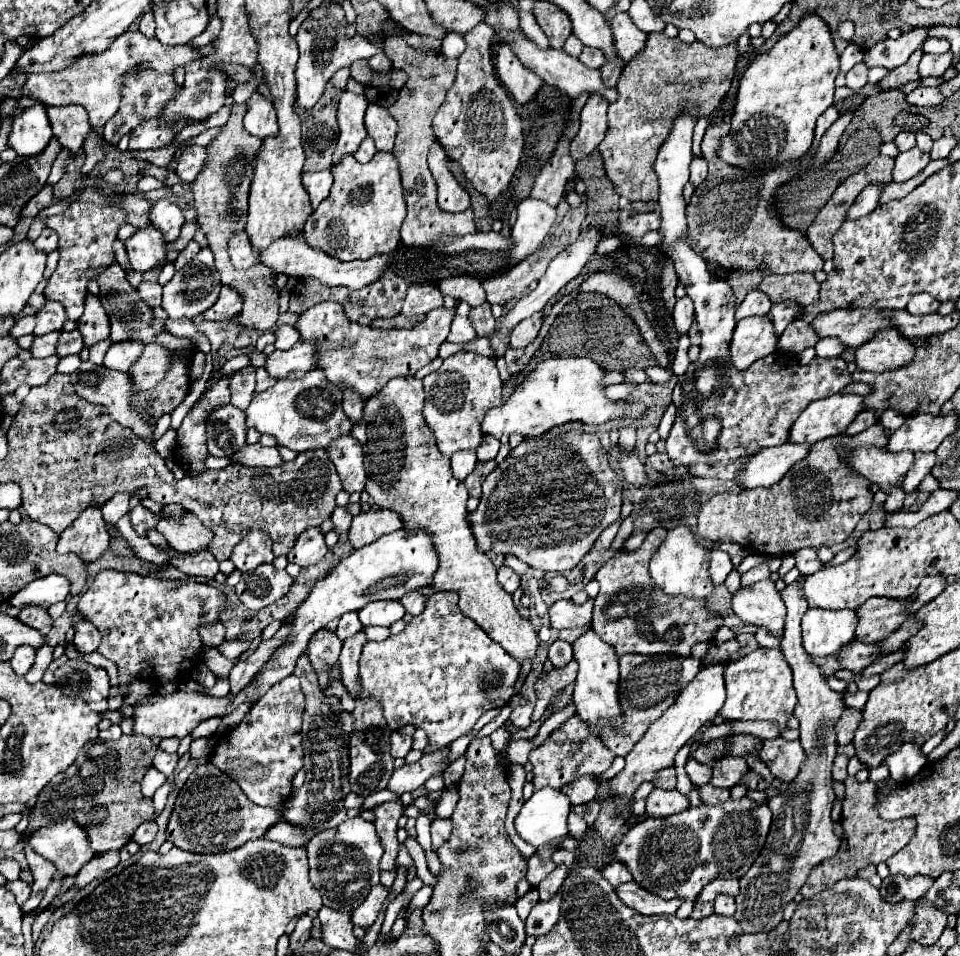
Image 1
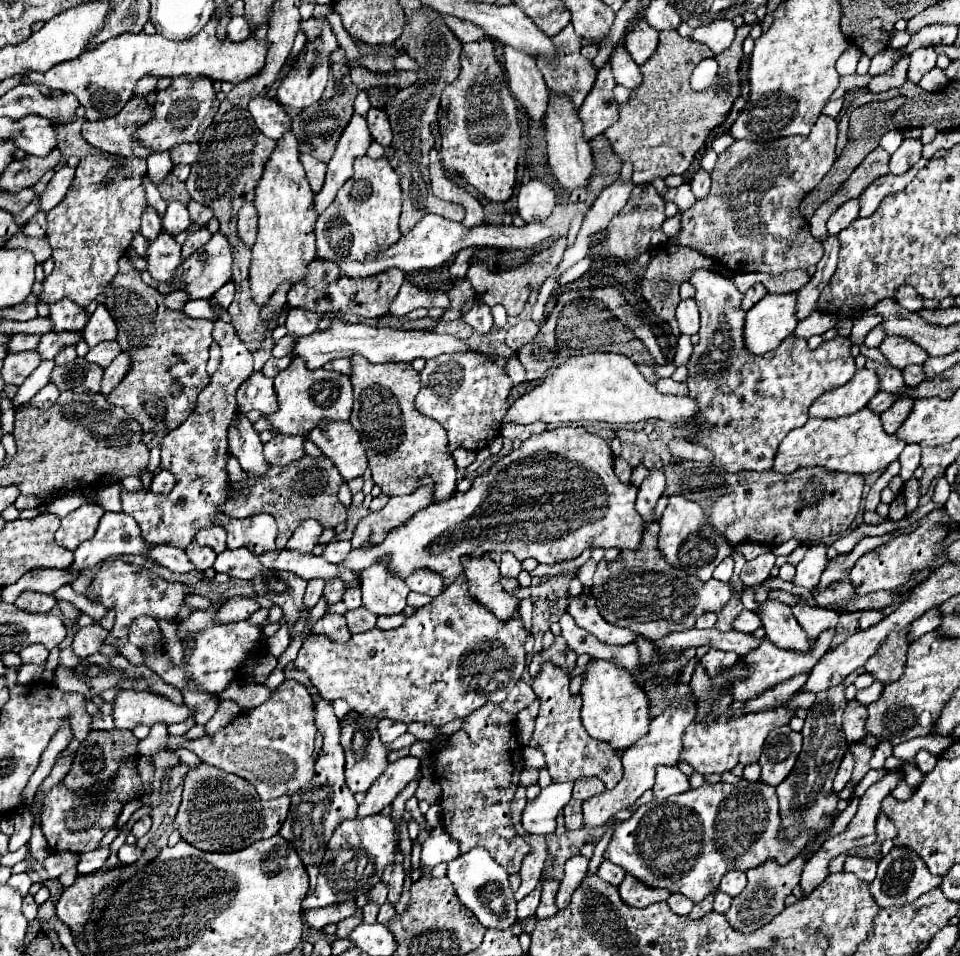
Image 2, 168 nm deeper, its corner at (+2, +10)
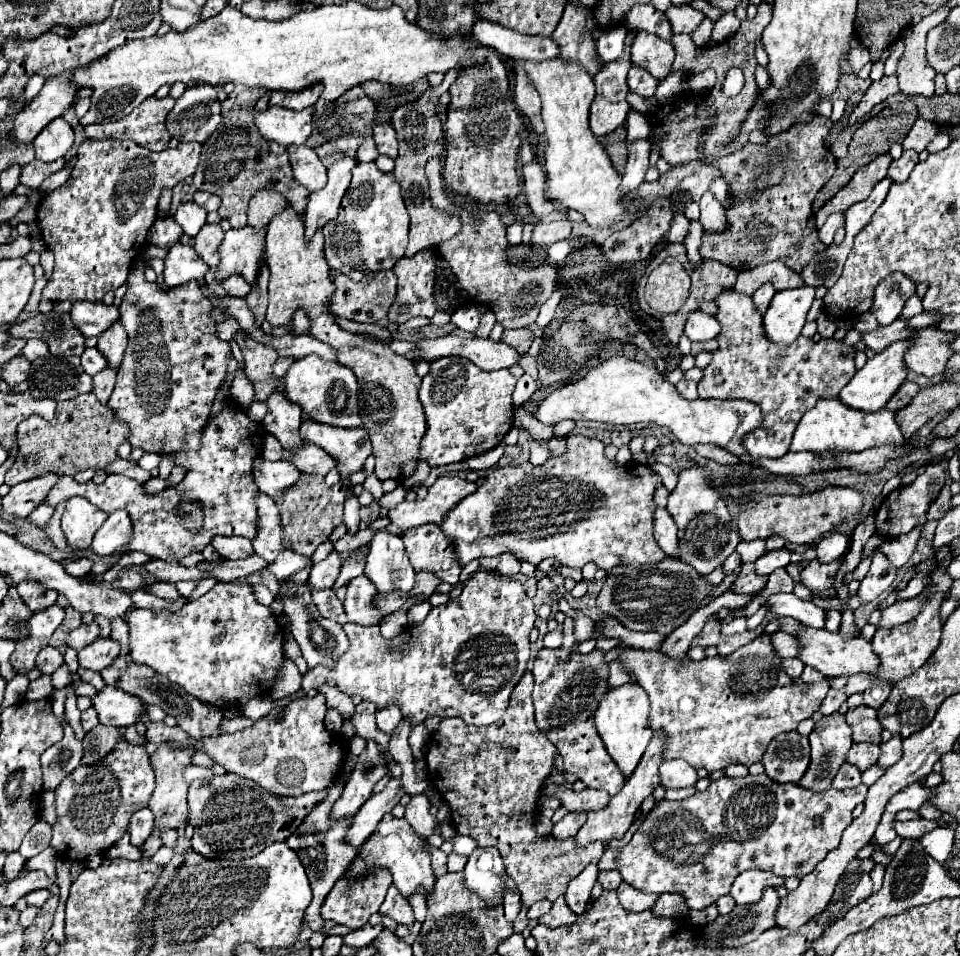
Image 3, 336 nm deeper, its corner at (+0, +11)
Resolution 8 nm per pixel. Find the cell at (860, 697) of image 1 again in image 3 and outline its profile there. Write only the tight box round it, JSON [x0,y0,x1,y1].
[864,683,892,709]

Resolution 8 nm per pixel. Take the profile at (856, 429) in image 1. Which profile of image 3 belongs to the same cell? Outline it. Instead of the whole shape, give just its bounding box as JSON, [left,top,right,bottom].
[886,381,920,413]

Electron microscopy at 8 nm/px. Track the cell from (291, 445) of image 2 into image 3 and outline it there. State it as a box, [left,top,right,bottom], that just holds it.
[282,443,336,477]

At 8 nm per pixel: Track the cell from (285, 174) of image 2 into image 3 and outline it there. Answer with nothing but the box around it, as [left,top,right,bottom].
[266,205,426,483]

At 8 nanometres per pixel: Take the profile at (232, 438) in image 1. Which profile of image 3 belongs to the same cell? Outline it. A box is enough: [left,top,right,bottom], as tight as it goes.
[254,457,300,501]

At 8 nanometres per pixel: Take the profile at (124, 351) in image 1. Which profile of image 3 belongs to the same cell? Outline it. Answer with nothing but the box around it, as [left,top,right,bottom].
[80,349,106,375]

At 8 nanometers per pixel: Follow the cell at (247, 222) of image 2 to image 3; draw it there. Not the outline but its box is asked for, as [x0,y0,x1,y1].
[248,189,288,229]

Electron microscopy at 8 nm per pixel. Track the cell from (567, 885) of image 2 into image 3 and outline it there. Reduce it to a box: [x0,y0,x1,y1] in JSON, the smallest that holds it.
[564,865,598,915]

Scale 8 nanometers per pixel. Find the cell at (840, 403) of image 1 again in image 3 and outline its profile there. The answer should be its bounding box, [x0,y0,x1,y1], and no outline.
[840,339,912,413]

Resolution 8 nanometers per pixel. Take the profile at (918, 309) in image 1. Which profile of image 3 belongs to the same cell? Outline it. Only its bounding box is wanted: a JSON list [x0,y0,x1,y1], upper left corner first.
[872,273,916,325]

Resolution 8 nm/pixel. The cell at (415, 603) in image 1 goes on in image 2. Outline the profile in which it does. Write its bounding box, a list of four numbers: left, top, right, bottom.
[406,570,444,596]

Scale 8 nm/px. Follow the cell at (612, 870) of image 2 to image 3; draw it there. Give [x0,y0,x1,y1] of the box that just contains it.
[598,871,622,891]

